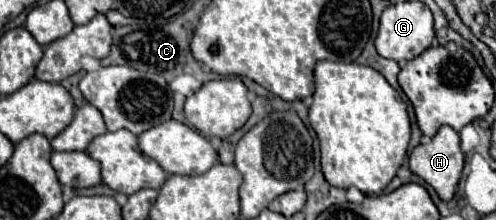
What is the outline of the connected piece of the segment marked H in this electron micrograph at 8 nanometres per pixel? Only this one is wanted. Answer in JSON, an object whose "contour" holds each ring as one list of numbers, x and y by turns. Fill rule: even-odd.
{"contour":[[441,127,435,133,435,137,431,137,431,141,419,143,409,155,411,173,421,177,425,183,429,183,443,201,451,201,453,199,457,183,459,183,459,177,461,177,461,171,463,171,463,165,465,165,465,155,459,149,459,135,451,127]]}

